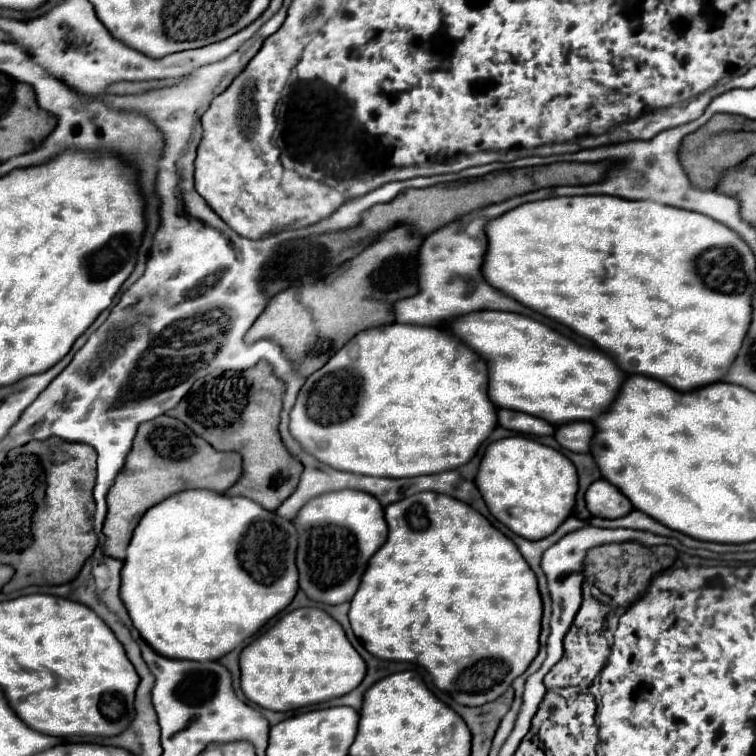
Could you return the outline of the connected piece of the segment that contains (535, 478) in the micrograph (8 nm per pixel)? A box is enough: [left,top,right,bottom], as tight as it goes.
[475,436,579,540]

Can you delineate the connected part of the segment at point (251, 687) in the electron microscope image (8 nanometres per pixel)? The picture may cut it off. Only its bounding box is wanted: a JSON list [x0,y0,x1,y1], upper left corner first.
[241,608,367,712]

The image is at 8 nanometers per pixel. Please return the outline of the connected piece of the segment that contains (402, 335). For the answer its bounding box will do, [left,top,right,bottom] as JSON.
[291,324,497,478]

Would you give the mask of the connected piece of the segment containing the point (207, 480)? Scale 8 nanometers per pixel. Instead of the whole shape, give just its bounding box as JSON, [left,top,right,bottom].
[103,416,243,560]

